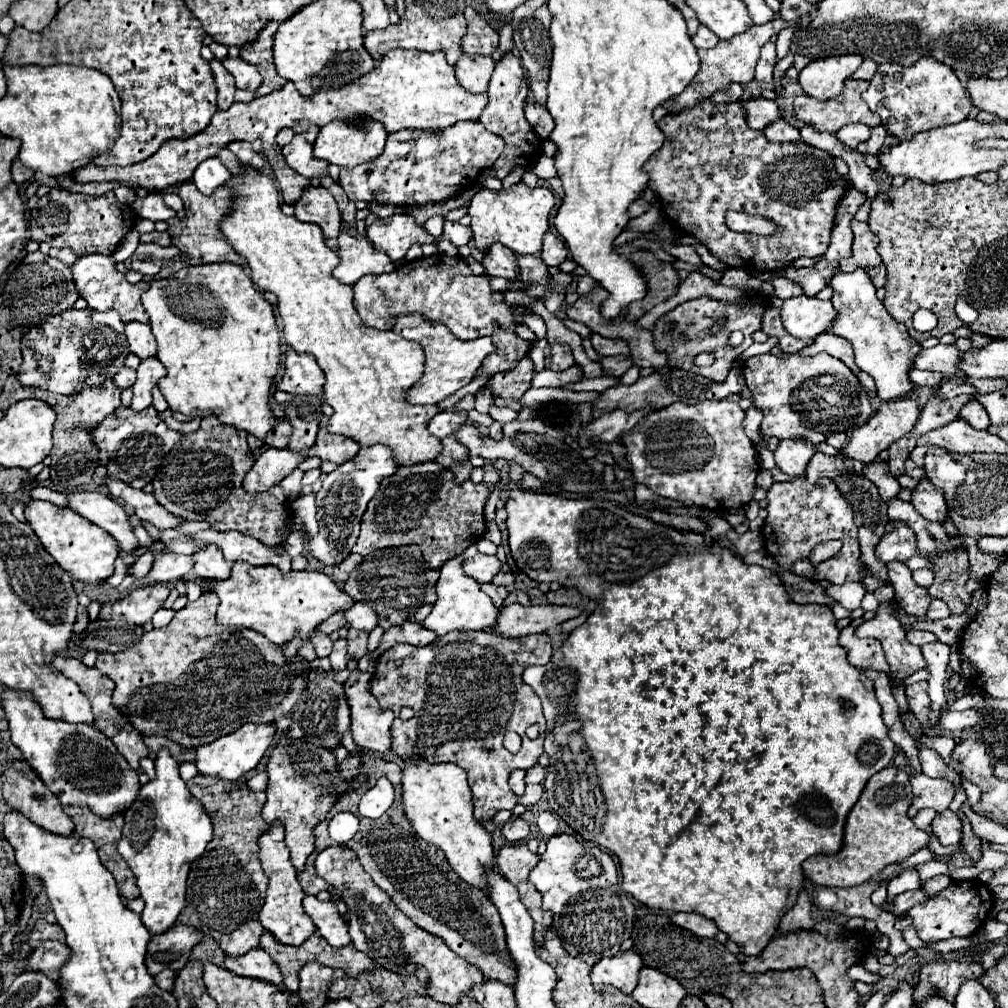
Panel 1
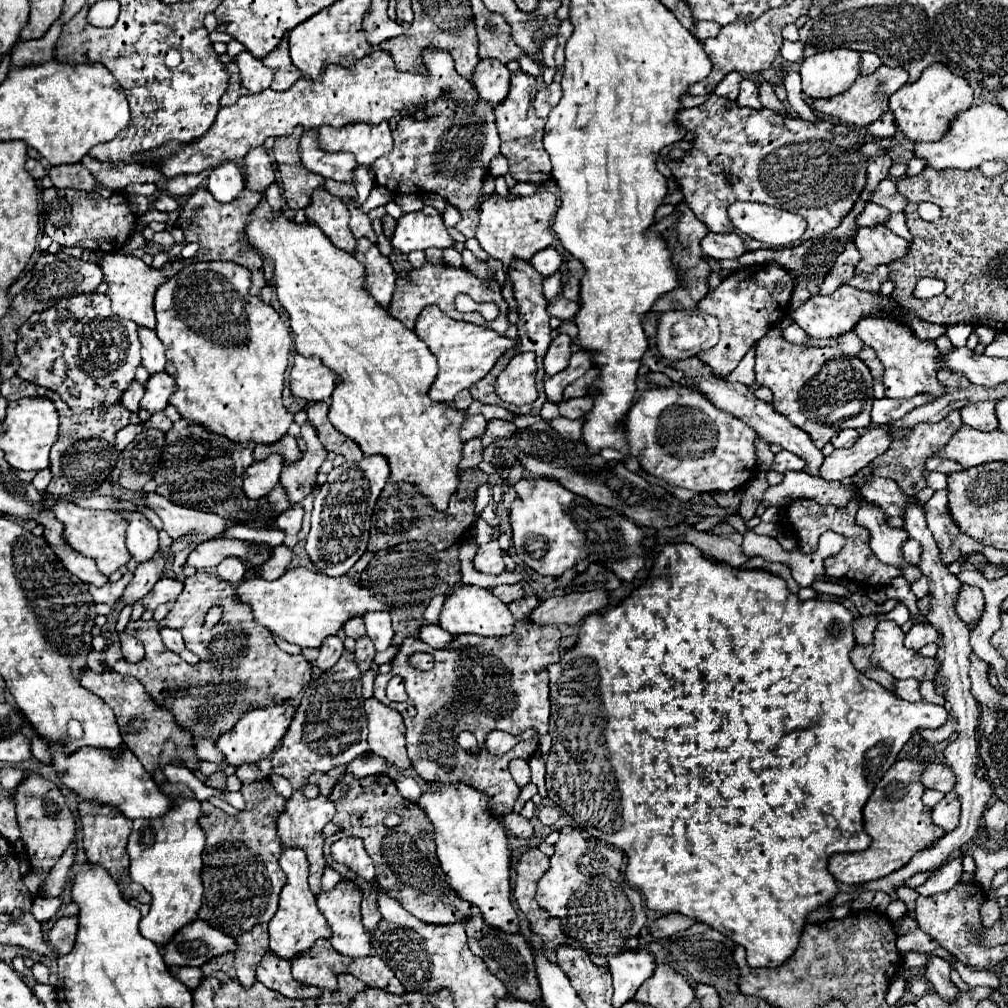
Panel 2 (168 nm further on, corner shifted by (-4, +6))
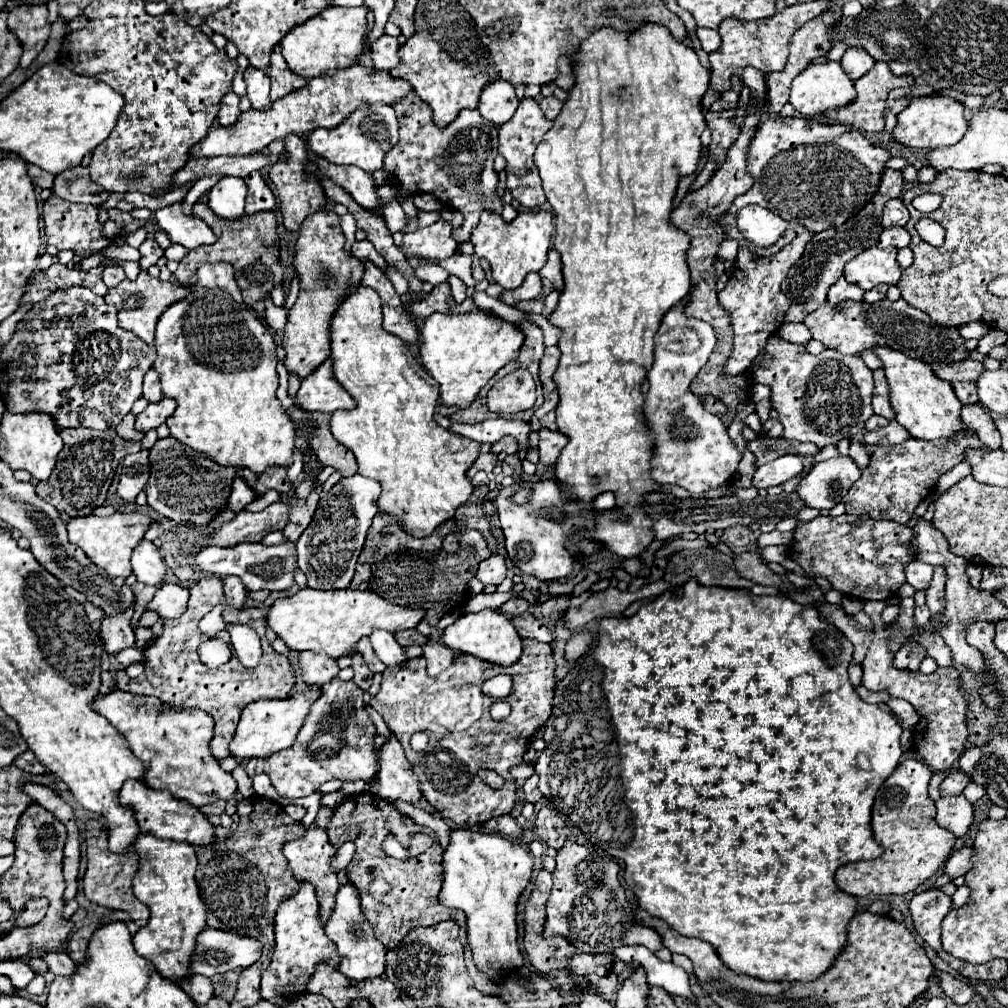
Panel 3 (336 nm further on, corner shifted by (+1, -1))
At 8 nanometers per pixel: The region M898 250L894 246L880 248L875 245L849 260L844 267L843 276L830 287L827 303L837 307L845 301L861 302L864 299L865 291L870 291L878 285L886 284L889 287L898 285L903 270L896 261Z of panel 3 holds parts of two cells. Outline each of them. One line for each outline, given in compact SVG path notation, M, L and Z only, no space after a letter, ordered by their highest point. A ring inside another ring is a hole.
M894 246L867 248L846 263L843 271L845 280L865 291L881 284L889 287L898 285L903 270L896 261L898 250Z
M844 275L835 281L834 285L828 291L827 303L830 306L837 307L845 301L861 302L864 299L865 290L858 287L857 284L850 284L846 281Z

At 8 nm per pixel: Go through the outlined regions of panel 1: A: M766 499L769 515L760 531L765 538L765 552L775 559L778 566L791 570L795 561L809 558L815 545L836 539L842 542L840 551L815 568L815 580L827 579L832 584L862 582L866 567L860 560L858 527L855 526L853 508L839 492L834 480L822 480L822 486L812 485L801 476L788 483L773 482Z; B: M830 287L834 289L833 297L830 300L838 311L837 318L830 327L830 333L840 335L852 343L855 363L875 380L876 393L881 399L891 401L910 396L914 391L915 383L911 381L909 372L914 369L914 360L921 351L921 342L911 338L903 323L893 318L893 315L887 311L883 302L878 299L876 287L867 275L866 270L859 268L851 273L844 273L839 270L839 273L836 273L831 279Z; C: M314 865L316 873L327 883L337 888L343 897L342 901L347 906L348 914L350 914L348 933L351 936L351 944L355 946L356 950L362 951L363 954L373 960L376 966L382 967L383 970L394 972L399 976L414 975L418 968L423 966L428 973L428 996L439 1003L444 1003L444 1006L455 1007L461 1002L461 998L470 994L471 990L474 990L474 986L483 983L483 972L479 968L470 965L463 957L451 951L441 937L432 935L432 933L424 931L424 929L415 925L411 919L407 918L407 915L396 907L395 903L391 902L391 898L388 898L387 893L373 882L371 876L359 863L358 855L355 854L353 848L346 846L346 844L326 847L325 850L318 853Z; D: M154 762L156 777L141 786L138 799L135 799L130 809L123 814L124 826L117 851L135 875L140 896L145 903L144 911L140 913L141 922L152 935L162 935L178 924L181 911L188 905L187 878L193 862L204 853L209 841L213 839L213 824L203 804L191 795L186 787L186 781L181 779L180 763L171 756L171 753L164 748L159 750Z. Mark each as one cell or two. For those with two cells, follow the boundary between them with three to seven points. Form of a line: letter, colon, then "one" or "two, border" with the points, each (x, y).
A: one
B: one
C: one
D: one

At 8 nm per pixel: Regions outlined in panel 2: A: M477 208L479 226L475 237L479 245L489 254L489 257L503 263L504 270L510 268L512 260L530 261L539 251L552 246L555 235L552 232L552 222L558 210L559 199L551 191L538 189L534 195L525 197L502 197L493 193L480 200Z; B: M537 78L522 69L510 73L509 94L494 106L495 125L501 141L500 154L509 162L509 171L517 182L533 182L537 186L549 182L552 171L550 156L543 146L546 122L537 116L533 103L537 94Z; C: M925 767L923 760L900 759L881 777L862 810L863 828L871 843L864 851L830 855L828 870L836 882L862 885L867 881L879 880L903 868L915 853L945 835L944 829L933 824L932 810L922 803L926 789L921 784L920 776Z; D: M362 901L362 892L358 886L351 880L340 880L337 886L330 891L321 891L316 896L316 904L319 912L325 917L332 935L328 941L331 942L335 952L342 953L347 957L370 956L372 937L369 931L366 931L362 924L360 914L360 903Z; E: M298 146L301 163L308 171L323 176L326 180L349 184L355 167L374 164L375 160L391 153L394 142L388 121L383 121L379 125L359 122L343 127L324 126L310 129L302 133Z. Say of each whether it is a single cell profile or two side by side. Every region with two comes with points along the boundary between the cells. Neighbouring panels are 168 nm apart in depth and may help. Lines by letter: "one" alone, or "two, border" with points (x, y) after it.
A: one
B: one
C: one
D: one
E: two, border (318, 129), (317, 143), (324, 150), (348, 151), (358, 165)

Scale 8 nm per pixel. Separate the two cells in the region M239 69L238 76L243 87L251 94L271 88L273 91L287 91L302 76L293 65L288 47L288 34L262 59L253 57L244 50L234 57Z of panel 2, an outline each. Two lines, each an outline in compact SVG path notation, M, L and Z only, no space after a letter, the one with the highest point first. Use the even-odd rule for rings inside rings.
M288 34L283 35L282 40L261 59L263 65L274 71L270 88L273 91L287 91L302 76L302 73L293 65L288 47Z
M247 50L239 53L234 59L234 63L239 69L240 81L243 87L249 89L251 94L270 88L274 71L263 65L261 59L253 57Z

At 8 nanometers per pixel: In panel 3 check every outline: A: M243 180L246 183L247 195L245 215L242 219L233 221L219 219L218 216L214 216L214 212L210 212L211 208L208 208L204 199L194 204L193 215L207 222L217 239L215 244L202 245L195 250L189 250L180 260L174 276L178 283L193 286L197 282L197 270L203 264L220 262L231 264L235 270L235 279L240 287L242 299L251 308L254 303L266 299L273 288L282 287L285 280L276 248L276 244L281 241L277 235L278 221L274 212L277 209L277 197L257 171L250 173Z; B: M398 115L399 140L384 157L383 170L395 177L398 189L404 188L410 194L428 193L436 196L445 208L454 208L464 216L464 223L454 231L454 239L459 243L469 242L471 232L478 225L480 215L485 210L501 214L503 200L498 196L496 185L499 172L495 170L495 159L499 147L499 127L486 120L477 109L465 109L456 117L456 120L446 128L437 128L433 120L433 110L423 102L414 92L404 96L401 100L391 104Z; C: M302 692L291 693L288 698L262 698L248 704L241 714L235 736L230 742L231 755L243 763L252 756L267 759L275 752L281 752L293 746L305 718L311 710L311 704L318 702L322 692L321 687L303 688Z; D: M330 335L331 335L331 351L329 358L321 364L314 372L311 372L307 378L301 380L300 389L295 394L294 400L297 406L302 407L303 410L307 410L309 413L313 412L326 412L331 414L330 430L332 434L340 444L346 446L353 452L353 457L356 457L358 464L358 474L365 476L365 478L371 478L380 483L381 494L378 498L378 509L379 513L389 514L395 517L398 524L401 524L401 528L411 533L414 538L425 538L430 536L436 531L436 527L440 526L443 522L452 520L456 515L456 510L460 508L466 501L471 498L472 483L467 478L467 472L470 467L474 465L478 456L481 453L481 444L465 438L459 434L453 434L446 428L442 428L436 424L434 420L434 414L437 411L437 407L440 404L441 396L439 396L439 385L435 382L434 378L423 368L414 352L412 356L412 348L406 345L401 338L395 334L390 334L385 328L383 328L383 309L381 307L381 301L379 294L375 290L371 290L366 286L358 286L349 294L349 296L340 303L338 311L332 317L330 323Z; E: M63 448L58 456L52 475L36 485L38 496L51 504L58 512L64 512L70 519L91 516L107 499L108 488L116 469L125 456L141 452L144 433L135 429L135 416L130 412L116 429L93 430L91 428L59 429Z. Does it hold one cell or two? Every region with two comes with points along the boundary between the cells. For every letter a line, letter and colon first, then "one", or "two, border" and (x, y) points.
A: two, border (273, 211), (256, 211), (245, 215)
B: one
C: one
D: two, border (329, 356), (334, 378), (356, 404), (350, 409), (336, 410), (331, 415)
E: two, border (116, 429), (115, 431), (122, 437), (139, 443)

